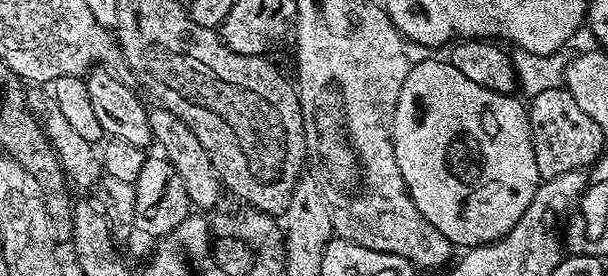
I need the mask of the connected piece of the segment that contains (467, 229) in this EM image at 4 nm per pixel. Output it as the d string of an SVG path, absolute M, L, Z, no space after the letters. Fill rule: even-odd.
M444 58L424 60L421 64L413 63L408 69L406 82L402 82L402 90L398 94L398 104L394 110L394 122L392 123L392 141L394 142L394 154L398 160L398 170L406 182L410 198L414 202L414 206L418 206L422 218L426 218L426 222L430 222L430 226L434 226L434 230L438 230L454 246L460 247L461 244L461 249L476 248L479 244L492 244L495 240L502 239L518 222L518 218L522 218L522 214L526 214L526 206L530 206L537 188L542 183L538 174L538 166L534 162L528 109L523 103L520 105L516 99L515 95L503 96L494 90L486 90L482 86L470 82L470 78L458 74L454 65L448 63Z

